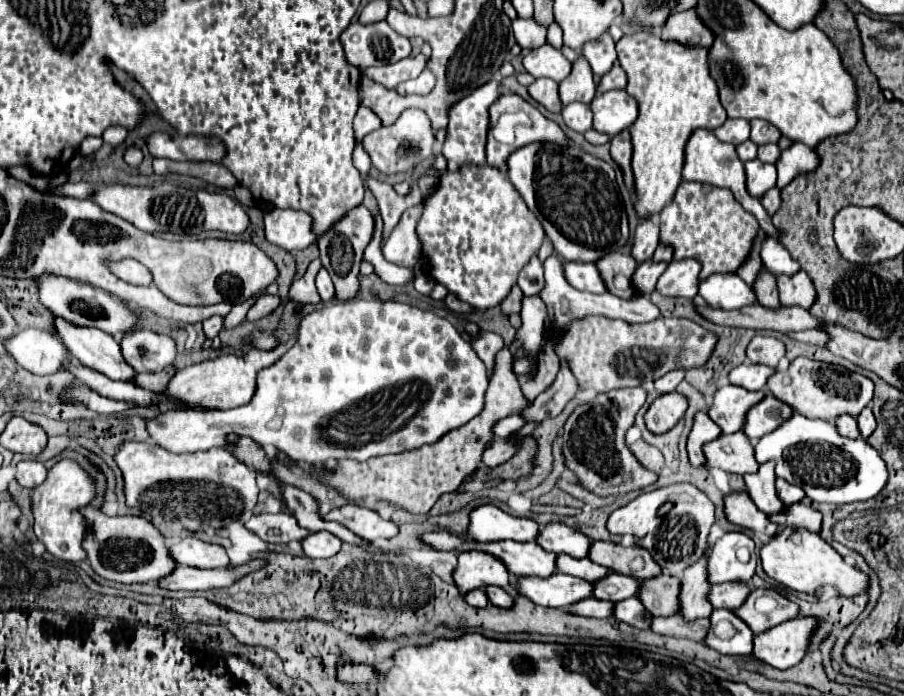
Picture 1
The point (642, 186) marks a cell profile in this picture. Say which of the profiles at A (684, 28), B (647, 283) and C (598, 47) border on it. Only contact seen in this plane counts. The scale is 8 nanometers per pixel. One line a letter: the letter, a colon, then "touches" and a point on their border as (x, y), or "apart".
A: touches (681, 41)
B: apart
C: touches (616, 51)

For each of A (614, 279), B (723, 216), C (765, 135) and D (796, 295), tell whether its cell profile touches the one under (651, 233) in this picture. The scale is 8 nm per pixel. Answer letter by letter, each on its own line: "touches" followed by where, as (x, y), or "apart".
A: touches (632, 256)
B: touches (659, 229)
C: apart
D: apart

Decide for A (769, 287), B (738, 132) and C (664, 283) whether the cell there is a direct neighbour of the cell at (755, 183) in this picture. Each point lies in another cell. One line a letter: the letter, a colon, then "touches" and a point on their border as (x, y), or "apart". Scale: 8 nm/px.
A: apart
B: apart
C: apart

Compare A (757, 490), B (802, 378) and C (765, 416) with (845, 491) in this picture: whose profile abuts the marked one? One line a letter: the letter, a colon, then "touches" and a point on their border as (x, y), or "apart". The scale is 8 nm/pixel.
A: touches (773, 466)
B: touches (814, 417)
C: touches (776, 428)

